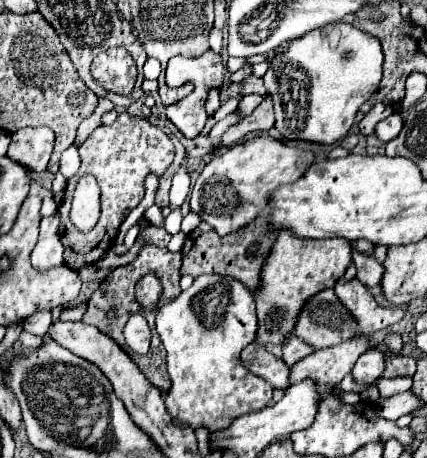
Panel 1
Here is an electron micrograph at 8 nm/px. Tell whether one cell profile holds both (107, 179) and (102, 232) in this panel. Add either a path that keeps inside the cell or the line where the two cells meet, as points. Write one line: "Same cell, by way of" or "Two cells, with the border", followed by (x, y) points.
Same cell, by way of (105, 189), (114, 207), (100, 230)

